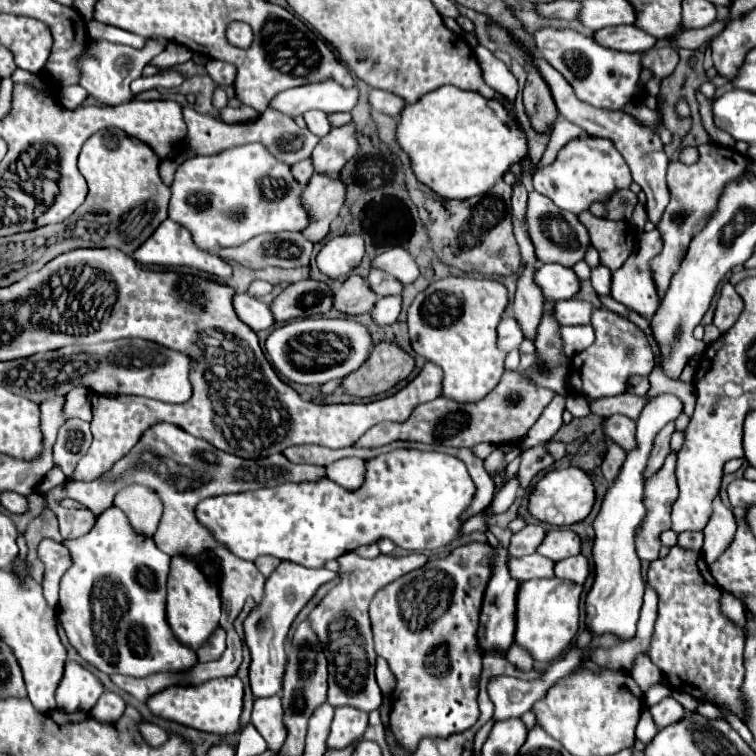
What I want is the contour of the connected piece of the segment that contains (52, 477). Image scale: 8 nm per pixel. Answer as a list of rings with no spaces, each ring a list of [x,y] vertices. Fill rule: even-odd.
[[[52,467],[50,471],[48,471],[48,475],[46,475],[46,479],[42,481],[42,485],[38,487],[38,493],[42,495],[42,493],[46,493],[48,489],[52,489],[52,487],[56,487],[56,485],[60,485],[64,481],[64,473],[60,471],[60,467]]]

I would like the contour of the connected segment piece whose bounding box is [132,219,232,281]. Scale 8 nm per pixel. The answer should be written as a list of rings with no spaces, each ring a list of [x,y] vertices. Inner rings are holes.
[[[166,219],[166,221],[152,233],[152,237],[132,253],[132,257],[134,257],[138,263],[142,263],[142,265],[158,265],[158,267],[164,267],[164,269],[170,269],[170,267],[192,267],[192,269],[210,273],[210,275],[214,275],[214,277],[220,277],[222,281],[226,281],[226,279],[232,275],[232,269],[230,269],[230,265],[228,265],[226,261],[222,261],[222,259],[220,259],[218,255],[214,255],[214,253],[200,251],[200,249],[192,243],[188,231],[186,231],[184,227],[180,227],[178,223],[170,221],[170,219]]]

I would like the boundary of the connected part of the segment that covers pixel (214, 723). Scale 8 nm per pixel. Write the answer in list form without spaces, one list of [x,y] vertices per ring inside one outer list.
[[[235,675],[232,677],[220,677],[220,679],[210,679],[202,685],[190,685],[190,687],[180,687],[172,685],[156,695],[150,695],[146,705],[154,715],[184,723],[188,727],[208,731],[208,733],[218,733],[218,735],[228,735],[240,729],[238,719],[242,713],[242,681]]]

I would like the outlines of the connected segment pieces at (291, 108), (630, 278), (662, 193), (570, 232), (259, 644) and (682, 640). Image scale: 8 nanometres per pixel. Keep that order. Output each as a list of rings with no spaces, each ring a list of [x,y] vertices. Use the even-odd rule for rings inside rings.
[[[310,83],[302,87],[292,87],[274,95],[269,107],[283,112],[293,118],[303,115],[310,109],[318,109],[324,113],[350,111],[356,105],[358,89],[344,89],[338,83]]]
[[[648,231],[648,233],[642,233],[636,241],[636,247],[632,251],[632,255],[626,259],[626,263],[612,273],[612,297],[616,301],[620,301],[622,305],[626,305],[628,309],[634,309],[638,311],[640,315],[644,315],[646,319],[650,319],[656,311],[656,307],[660,305],[660,295],[658,295],[658,287],[654,283],[654,275],[652,275],[652,269],[650,269],[650,263],[652,259],[662,251],[662,239],[660,235],[654,231]]]
[[[538,53],[534,55],[534,67],[538,69],[538,73],[542,75],[542,79],[548,83],[552,97],[556,101],[556,107],[560,111],[562,117],[566,117],[570,123],[582,127],[588,135],[594,137],[606,137],[610,141],[614,141],[616,149],[622,153],[622,157],[626,159],[630,171],[632,171],[632,179],[642,187],[642,191],[646,193],[646,211],[648,211],[648,219],[656,225],[660,221],[660,215],[664,213],[664,207],[668,205],[670,193],[668,193],[668,185],[666,185],[666,167],[668,167],[668,157],[664,153],[664,145],[660,141],[660,135],[656,129],[652,127],[644,127],[642,123],[638,123],[632,115],[624,113],[624,111],[606,111],[606,109],[596,109],[590,107],[588,103],[582,103],[572,87],[566,83],[566,79],[554,69],[550,67],[550,63],[546,59],[542,59]]]
[[[530,191],[528,207],[524,215],[526,233],[536,249],[536,259],[544,263],[560,263],[564,267],[572,267],[576,261],[584,259],[586,247],[590,245],[590,237],[586,227],[578,221],[578,217],[570,211],[556,207],[548,197],[540,195],[538,191]]]
[[[281,561],[278,569],[266,579],[264,585],[264,597],[260,603],[250,612],[244,622],[244,641],[250,649],[250,685],[254,691],[254,697],[270,697],[278,695],[282,689],[282,675],[286,665],[286,637],[292,621],[300,613],[300,609],[308,603],[308,599],[316,593],[316,589],[334,579],[336,573],[328,569],[308,569],[300,567],[298,563]]]
[[[672,547],[670,549],[670,553],[668,553],[668,557],[664,557],[664,559],[656,559],[656,561],[652,561],[650,563],[650,569],[648,569],[648,577],[646,577],[646,581],[658,591],[658,617],[656,617],[656,625],[654,625],[654,635],[652,635],[652,643],[650,643],[650,649],[648,649],[648,657],[652,659],[652,663],[664,673],[664,677],[666,677],[666,681],[668,681],[668,685],[672,687],[672,689],[676,689],[676,691],[686,691],[686,693],[690,693],[690,695],[694,695],[694,697],[698,697],[698,699],[704,699],[704,701],[710,701],[710,703],[716,703],[716,705],[726,705],[728,709],[732,709],[736,715],[740,715],[742,719],[744,719],[744,715],[742,715],[742,701],[740,701],[740,683],[744,681],[744,665],[742,665],[742,651],[744,651],[744,635],[740,635],[740,631],[736,631],[736,627],[732,627],[732,623],[728,623],[728,619],[724,619],[724,615],[720,615],[720,607],[718,607],[718,599],[720,599],[720,585],[716,583],[716,579],[712,577],[712,573],[710,573],[710,569],[708,569],[708,565],[706,565],[706,561],[702,559],[702,555],[698,555],[698,553],[692,553],[692,551],[688,551],[688,549],[682,549],[682,547]]]

